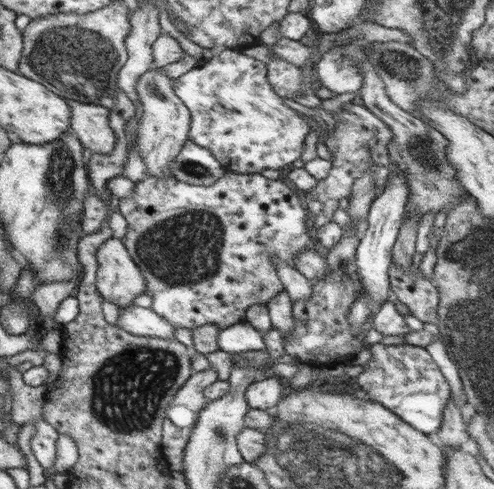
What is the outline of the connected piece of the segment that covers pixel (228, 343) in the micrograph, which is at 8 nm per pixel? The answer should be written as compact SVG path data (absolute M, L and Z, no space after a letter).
M236 323L220 330L218 348L229 353L241 353L247 350L263 350L266 348L262 331L250 323Z

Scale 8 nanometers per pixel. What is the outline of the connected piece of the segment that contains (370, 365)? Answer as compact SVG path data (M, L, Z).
M376 343L369 348L369 355L371 359L363 365L364 372L356 378L361 388L366 390L366 399L382 404L424 435L440 431L442 414L446 410L451 392L448 381L428 351L424 347L406 343Z

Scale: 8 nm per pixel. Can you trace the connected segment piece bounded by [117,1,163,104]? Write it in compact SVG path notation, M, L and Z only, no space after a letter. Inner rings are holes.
M138 1L138 4L138 9L129 21L130 33L124 40L128 58L124 66L118 70L117 79L118 87L134 104L139 101L137 83L140 76L154 69L152 68L152 62L154 62L152 44L163 33L159 26L160 15L157 8L150 2Z

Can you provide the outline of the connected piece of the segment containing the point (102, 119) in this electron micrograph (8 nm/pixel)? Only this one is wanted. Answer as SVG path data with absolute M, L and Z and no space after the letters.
M66 101L72 109L70 127L92 153L110 154L116 148L116 131L110 124L110 109L102 105Z

